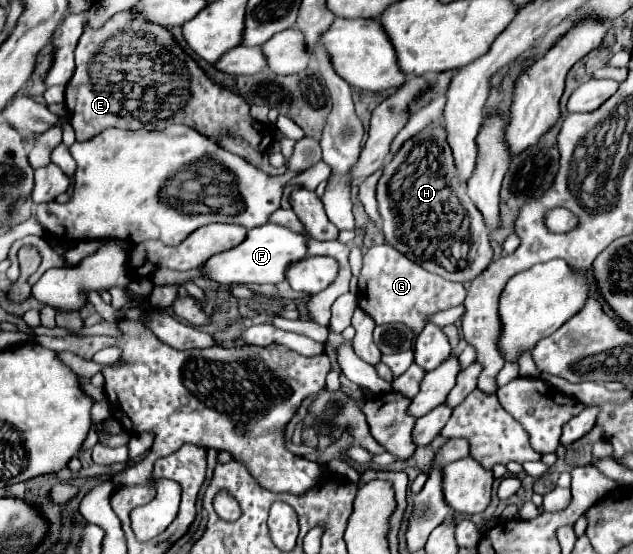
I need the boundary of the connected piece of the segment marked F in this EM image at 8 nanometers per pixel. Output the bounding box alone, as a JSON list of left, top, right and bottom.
[198,224,306,288]

